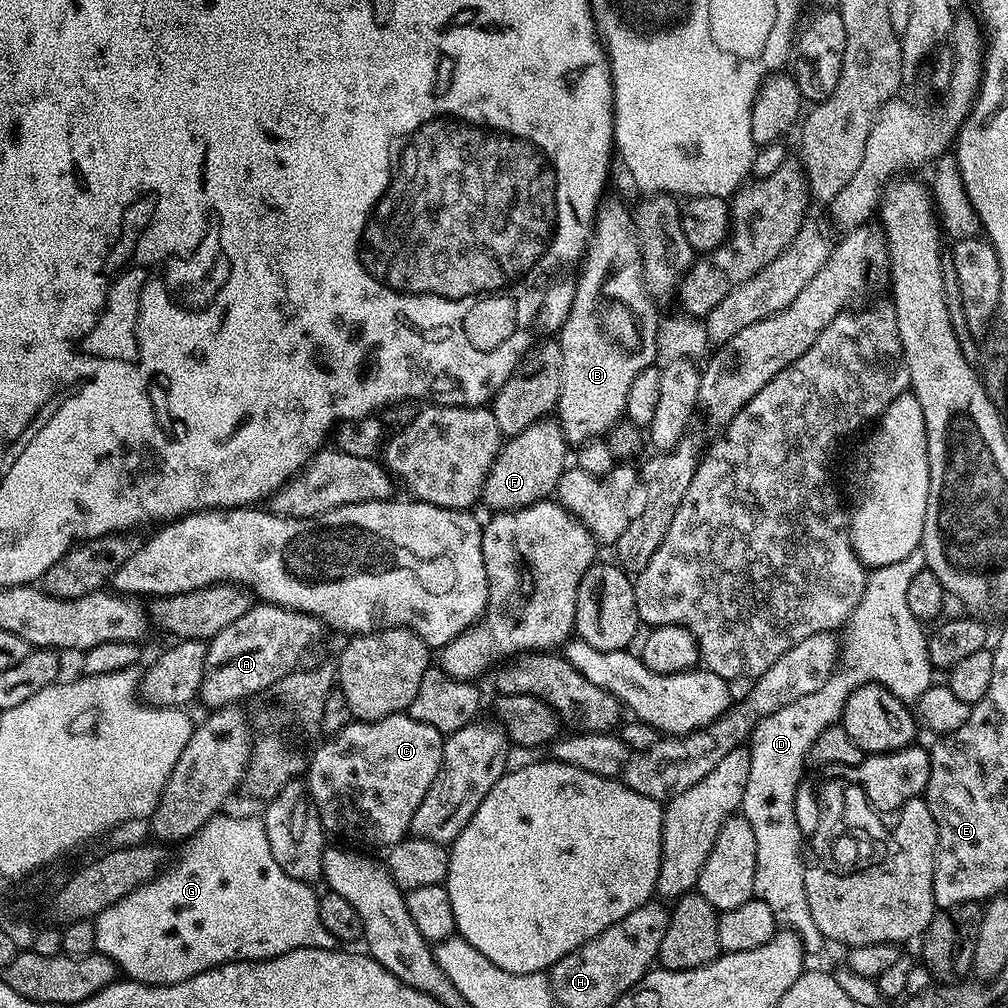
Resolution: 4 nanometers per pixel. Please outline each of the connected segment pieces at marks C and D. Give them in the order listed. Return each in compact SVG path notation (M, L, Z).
M401 714L381 720L355 721L323 742L325 744L318 745L316 753L307 761L306 783L325 833L345 836L348 839L345 841L356 846L381 850L387 850L405 839L412 827L414 810L422 806L422 798L426 798L426 790L430 790L430 782L434 782L440 769L444 753L442 733L434 730L434 726L426 726L426 722L418 722L413 716Z
M917 550L906 554L902 562L890 562L890 566L875 569L868 577L868 585L858 606L846 621L848 633L842 636L842 663L831 678L806 698L798 698L790 702L790 706L782 706L782 710L761 716L752 729L752 757L742 814L750 822L754 840L758 842L755 899L766 902L766 906L774 910L777 925L796 933L809 957L818 955L826 947L826 941L818 926L814 926L814 914L810 914L810 902L806 902L806 860L800 857L802 837L798 818L794 816L796 787L805 779L804 764L809 763L810 746L814 746L822 730L843 717L848 695L855 688L863 684L881 684L898 699L916 702L928 688L933 687L929 633L925 625L910 614L910 602L906 602L910 581L925 567L923 551Z

